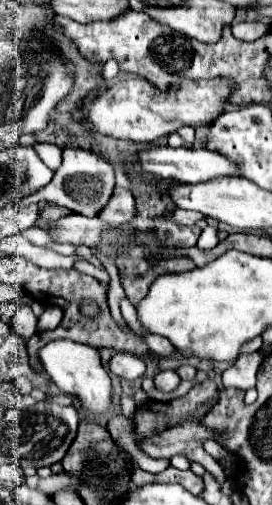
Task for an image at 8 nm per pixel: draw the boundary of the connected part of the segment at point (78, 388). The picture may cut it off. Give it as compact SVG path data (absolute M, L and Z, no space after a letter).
M59 339L59 341L47 343L39 351L39 357L41 357L41 363L43 363L45 371L49 373L51 381L59 387L59 391L75 397L81 403L81 409L85 409L89 415L99 419L107 411L113 409L113 405L111 405L111 379L109 379L109 373L101 365L101 357L99 357L97 349L69 341L69 339Z

